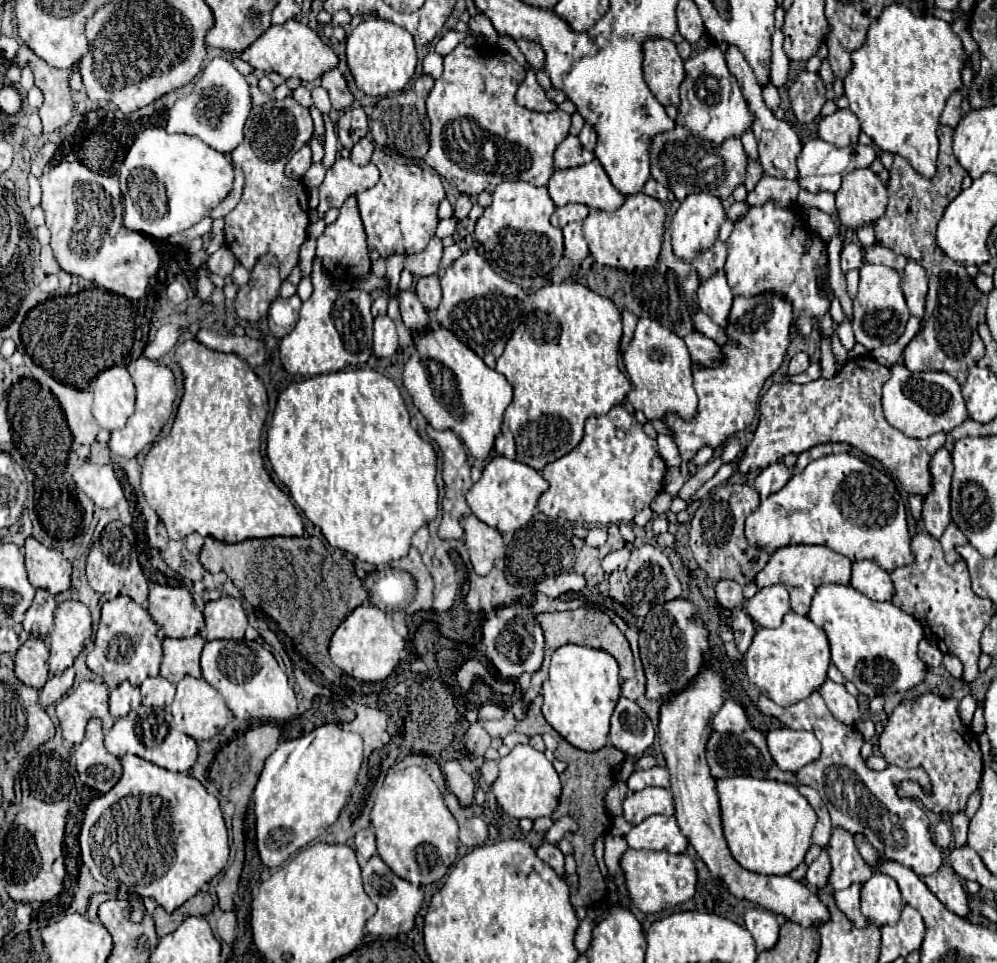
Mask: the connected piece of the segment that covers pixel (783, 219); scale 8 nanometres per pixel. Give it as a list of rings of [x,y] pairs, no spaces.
[[[777,202],[751,206],[749,212],[735,222],[731,236],[725,242],[727,262],[725,274],[735,296],[757,296],[763,292],[779,294],[793,306],[795,330],[803,340],[809,340],[811,330],[819,326],[819,318],[829,312],[829,294],[823,288],[829,274],[827,244],[815,236],[805,224],[801,208],[783,208]]]

